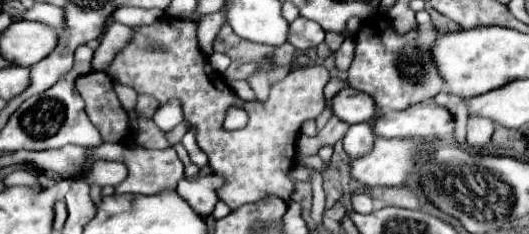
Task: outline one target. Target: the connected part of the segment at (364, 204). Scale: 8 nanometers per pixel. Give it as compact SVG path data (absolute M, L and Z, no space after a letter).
M352 194L352 210L360 214L372 212L372 198L368 194Z

